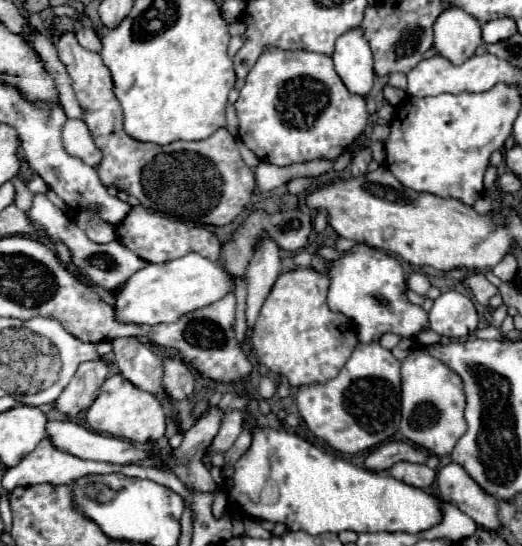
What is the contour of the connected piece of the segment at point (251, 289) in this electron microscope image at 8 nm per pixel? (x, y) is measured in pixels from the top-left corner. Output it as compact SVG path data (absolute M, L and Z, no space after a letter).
M265 236L261 240L261 244L257 244L257 248L255 248L255 256L253 256L253 260L247 268L247 276L245 276L245 280L247 280L245 316L247 316L249 330L253 330L259 310L261 310L271 286L275 284L279 272L281 272L279 246Z

